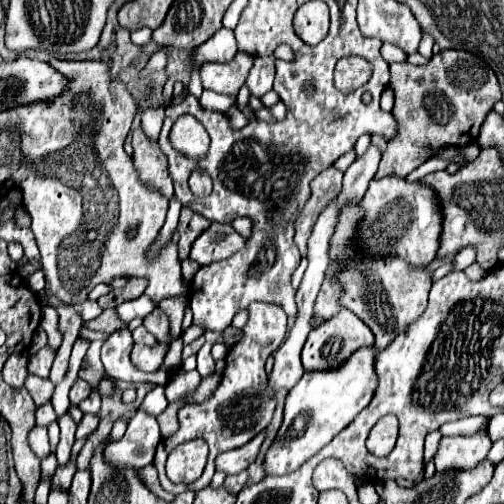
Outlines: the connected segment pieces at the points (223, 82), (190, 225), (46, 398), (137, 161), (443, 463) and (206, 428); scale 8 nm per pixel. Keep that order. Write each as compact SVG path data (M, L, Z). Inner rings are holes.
M237 54L231 62L225 64L213 64L207 62L201 66L201 82L205 90L223 92L223 94L237 94L243 82L247 80L247 74L253 66L253 58L249 54Z
M183 206L180 213L177 231L181 234L179 238L179 260L189 258L189 250L191 250L191 242L195 242L195 238L207 230L207 226L211 226L211 222L199 214L195 214L191 208Z
M28 374L24 386L38 407L50 401L55 388L51 380L45 380L31 374Z
M141 128L133 132L133 164L145 184L151 184L157 188L165 198L171 198L173 186L171 186L171 176L167 170L167 156L159 148L157 142L149 140Z
M483 426L477 434L441 438L439 448L435 452L437 472L441 472L441 470L469 470L487 458L489 448L491 448L491 440L489 440L487 426Z
M253 302L249 308L249 320L243 326L243 338L231 346L231 350L225 356L225 370L221 374L221 382L215 388L213 396L203 402L203 404L189 404L179 408L177 412L177 420L179 420L179 430L167 438L163 438L157 446L157 454L155 454L155 468L159 470L159 480L163 490L173 492L173 494L181 494L185 490L203 490L205 486L209 486L213 472L215 472L215 458L225 452L225 450L233 450L239 448L243 444L247 444L249 440L253 440L261 430L265 430L273 418L275 412L275 392L269 388L267 382L267 374L265 374L265 360L281 346L283 338L285 338L285 330L287 330L287 316L283 314L281 308L277 306L269 306L263 302ZM195 438L203 438L209 444L209 460L207 460L207 468L203 472L203 476L191 484L173 484L167 474L165 474L165 460L169 456L169 452L187 442L187 440L195 440Z

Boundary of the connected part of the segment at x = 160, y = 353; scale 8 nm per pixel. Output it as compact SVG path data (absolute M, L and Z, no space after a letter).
M135 344L131 351L131 361L142 371L155 372L163 366L163 358L167 354L167 344L155 344L155 346L143 346Z

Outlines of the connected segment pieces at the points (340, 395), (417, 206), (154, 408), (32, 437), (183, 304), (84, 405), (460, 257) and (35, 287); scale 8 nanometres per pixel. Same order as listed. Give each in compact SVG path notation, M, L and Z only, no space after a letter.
M375 346L361 348L335 370L305 372L285 400L285 418L281 430L265 456L267 474L293 472L313 454L317 454L371 402L375 386Z
M385 176L371 180L361 206L365 208L365 220L359 228L359 244L371 254L395 254L403 256L411 266L427 266L435 260L439 250L443 214L435 190L421 182L407 182L399 176Z
M155 386L155 388L145 396L141 408L145 408L145 410L147 410L149 414L153 414L153 416L159 416L159 414L167 408L167 398L165 398L165 394L163 394L163 388L161 388L161 386Z
M35 426L29 434L29 444L35 450L35 454L39 458L45 458L51 454L51 446L49 446L49 438L47 438L47 428L43 426Z
M175 296L175 298L165 298L159 302L159 308L167 312L169 320L171 320L171 334L173 340L179 338L181 334L181 322L185 316L185 308L189 306L189 298L187 296Z
M92 391L91 394L83 400L78 407L83 413L90 413L97 415L99 408L101 406L101 397L100 395Z
M472 247L462 249L452 260L454 271L463 271L476 260L476 251Z
M39 268L26 278L27 286L34 293L41 292L45 287L45 277L43 271Z

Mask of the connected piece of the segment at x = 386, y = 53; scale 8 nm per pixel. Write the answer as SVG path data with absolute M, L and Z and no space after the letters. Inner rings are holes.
M383 44L381 54L383 54L383 58L385 58L389 64L393 64L393 62L405 62L405 60L407 60L407 54L405 54L403 50L399 50L397 46L393 46L393 44Z

